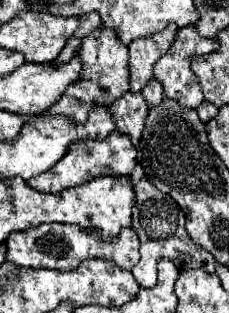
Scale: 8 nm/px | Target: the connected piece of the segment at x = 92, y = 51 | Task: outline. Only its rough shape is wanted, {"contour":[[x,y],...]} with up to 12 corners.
{"contour":[[114,31],[84,37],[82,71],[36,117],[84,125],[128,91],[128,51]]}

